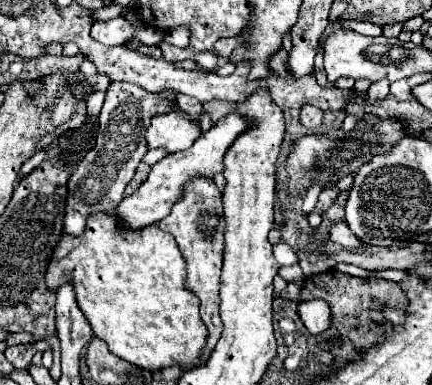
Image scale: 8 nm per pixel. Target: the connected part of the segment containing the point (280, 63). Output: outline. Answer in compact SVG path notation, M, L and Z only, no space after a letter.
M281 48L281 50L269 60L273 72L277 72L279 76L291 76L291 72L289 72L289 68L287 68L287 56L289 56L289 54Z

